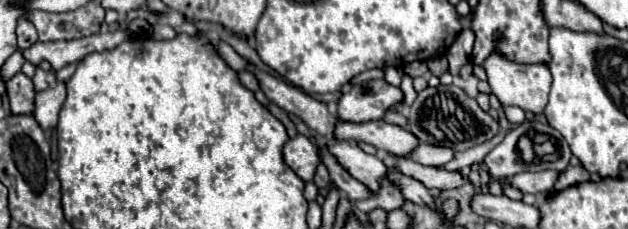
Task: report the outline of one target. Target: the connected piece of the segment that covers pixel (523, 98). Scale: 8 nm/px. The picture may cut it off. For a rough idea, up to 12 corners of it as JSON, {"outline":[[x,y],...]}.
{"outline":[[498,54],[484,62],[502,106],[540,114],[552,74]]}

